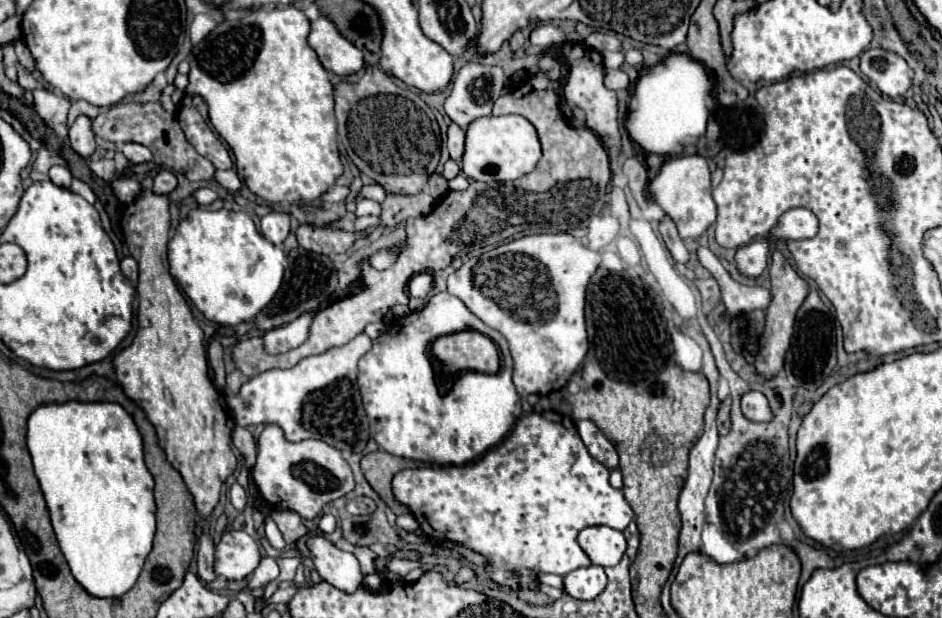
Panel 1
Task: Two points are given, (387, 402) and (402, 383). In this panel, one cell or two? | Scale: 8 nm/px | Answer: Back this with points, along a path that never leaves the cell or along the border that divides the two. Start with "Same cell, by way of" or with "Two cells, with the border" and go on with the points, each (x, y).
Same cell, by way of (390, 391)

